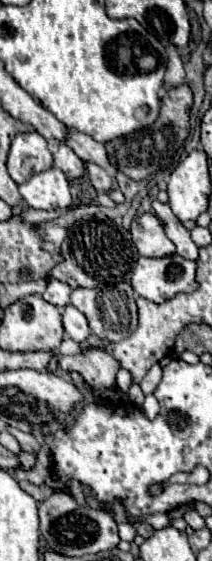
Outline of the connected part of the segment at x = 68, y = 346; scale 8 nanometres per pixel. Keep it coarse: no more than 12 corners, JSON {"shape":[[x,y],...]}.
{"shape":[[64,338],[60,348],[54,352],[52,366],[64,354],[78,354],[80,344],[72,338]]}

